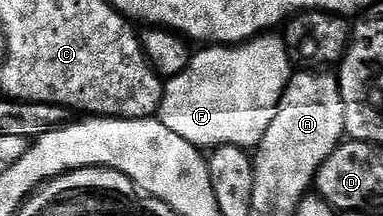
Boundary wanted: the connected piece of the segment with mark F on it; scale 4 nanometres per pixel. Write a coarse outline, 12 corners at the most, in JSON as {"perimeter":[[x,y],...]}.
{"perimeter":[[283,38],[205,46],[159,121],[201,149],[255,148],[293,71]]}

